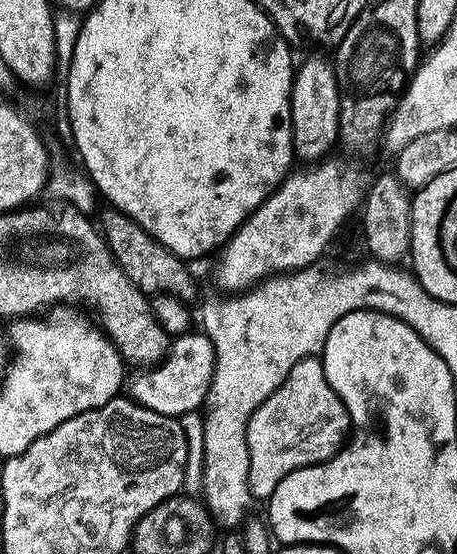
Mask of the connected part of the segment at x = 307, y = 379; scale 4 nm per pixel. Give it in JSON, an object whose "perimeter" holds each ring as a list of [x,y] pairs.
{"perimeter":[[[320,357],[304,358],[291,368],[282,384],[251,416],[247,428],[249,449],[249,493],[267,500],[291,472],[317,466],[346,445],[351,434],[349,413],[341,397],[325,379],[325,364]]]}

